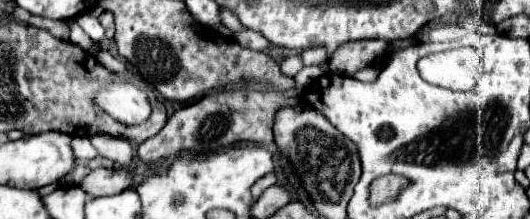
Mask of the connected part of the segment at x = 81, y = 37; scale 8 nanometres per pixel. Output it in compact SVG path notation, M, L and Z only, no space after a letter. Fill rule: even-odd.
M71 20L71 22L69 22L69 40L71 40L73 44L77 44L77 46L85 48L87 52L91 52L91 48L89 48L91 38L89 38L89 36L85 36L85 32L81 30L81 26L77 26L77 24L75 24L75 20Z

